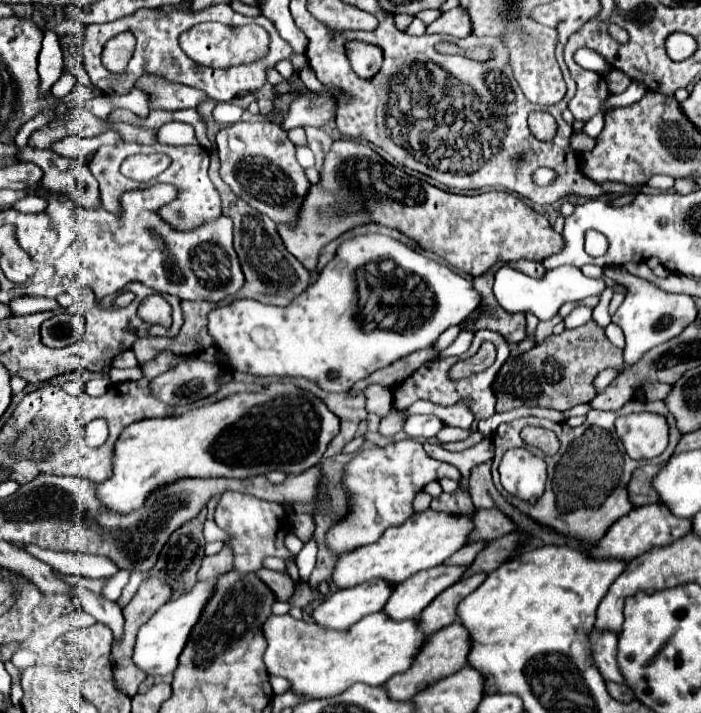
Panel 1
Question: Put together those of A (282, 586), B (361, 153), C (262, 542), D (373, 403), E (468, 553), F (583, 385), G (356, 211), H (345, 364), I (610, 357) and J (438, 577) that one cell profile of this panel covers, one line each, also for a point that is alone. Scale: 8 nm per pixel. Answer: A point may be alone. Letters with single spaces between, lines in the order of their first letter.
A
B G
C
D
E
F I
H
J

